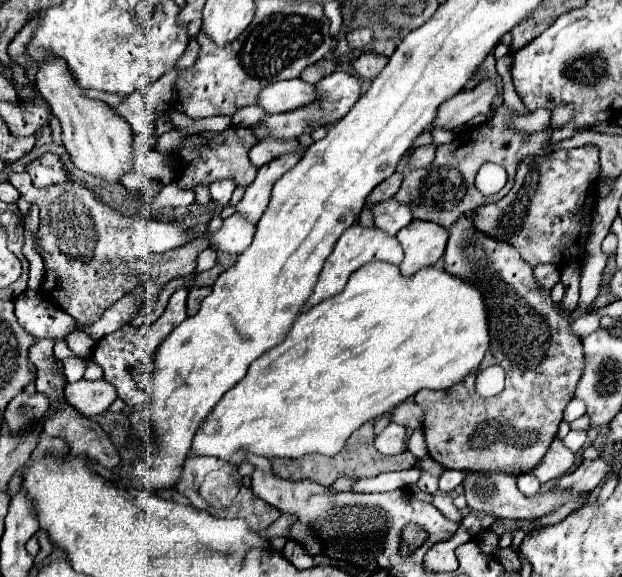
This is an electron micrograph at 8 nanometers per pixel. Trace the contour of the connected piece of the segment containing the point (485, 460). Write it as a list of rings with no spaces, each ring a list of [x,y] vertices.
[[[473,210],[459,216],[459,220],[449,226],[449,242],[445,250],[445,272],[469,282],[475,286],[487,306],[489,314],[489,336],[491,346],[481,362],[481,368],[491,364],[499,364],[505,370],[505,390],[493,398],[481,398],[475,392],[475,374],[465,376],[453,388],[433,392],[421,390],[415,394],[415,402],[423,408],[423,432],[427,440],[427,450],[433,460],[437,460],[443,468],[455,468],[463,472],[507,472],[519,476],[523,472],[533,470],[549,444],[557,436],[559,422],[563,420],[563,410],[567,402],[573,398],[577,380],[581,378],[583,368],[583,346],[577,336],[571,334],[571,322],[567,320],[569,314],[561,312],[559,306],[551,300],[547,290],[535,286],[533,268],[521,260],[519,252],[503,240],[495,240],[475,228]]]

